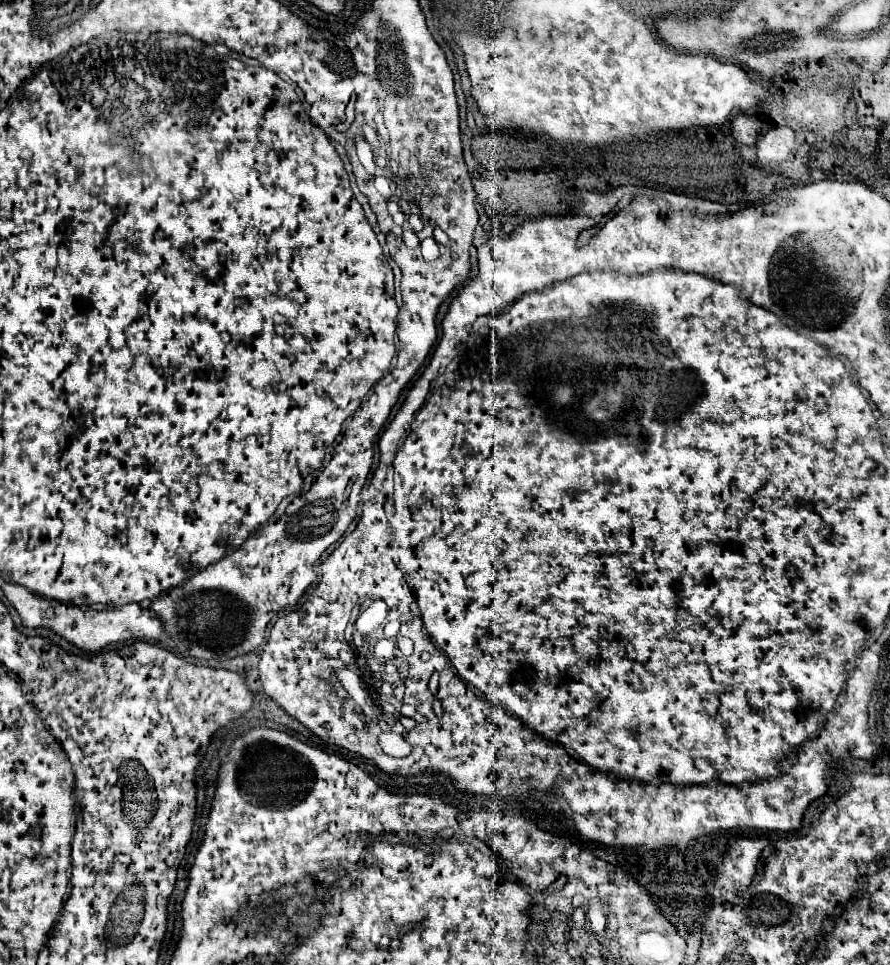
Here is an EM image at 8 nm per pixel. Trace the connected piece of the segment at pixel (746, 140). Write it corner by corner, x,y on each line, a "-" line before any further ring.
737,114
731,118
731,134
737,142
741,144
749,144
753,146
757,142
761,124
757,116
749,116
749,114

